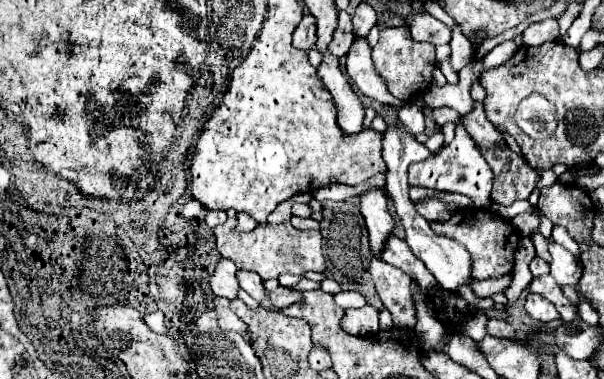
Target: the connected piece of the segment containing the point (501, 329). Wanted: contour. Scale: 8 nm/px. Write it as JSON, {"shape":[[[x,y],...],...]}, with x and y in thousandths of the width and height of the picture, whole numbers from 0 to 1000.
{"shape":[[[815,842],[808,852],[808,879],[818,884],[818,889],[844,889],[844,894],[854,889],[851,884],[851,868],[838,847],[821,847],[821,842]]]}

